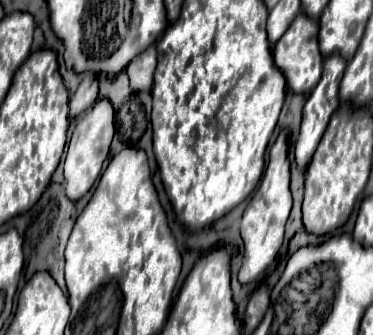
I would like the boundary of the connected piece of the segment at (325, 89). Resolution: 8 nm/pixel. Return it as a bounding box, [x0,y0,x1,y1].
[295,53,345,169]

